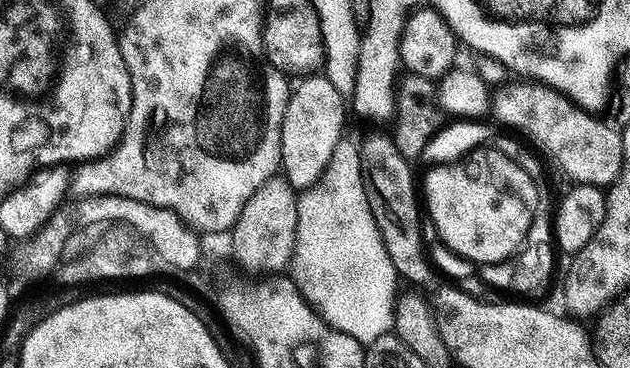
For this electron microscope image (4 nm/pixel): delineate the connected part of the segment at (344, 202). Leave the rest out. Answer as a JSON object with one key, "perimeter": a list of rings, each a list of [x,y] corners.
{"perimeter":[[[348,143],[340,144],[316,184],[299,194],[296,254],[292,257],[290,274],[292,273],[291,280],[300,294],[308,298],[312,308],[331,329],[350,335],[350,339],[367,347],[374,339],[393,332],[398,274],[394,263],[390,263],[390,255],[386,255],[386,247],[370,211],[364,170],[360,167],[360,154],[361,150],[357,146],[355,149]]]}

